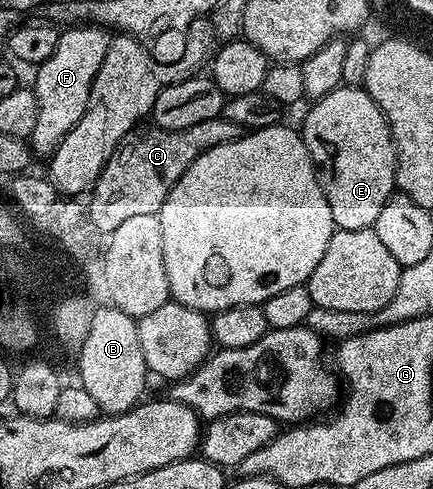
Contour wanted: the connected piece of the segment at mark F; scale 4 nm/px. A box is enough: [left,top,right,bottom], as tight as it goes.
[28,24,111,156]

